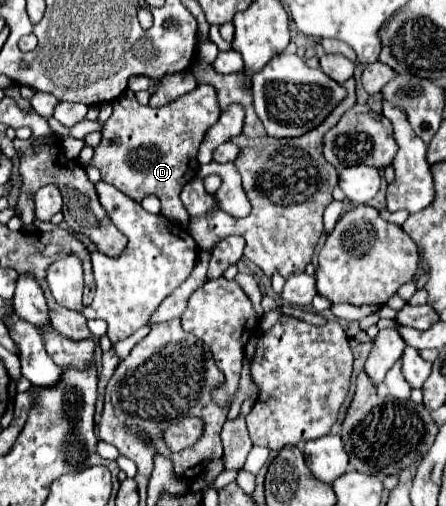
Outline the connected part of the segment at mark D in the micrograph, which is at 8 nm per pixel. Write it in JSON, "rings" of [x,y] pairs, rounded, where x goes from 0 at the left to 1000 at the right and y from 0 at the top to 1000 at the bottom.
{"rings":[[[444,168],[435,180],[359,215],[314,208],[296,180],[278,180],[251,211],[256,223],[229,251],[229,279],[211,291],[202,322],[224,338],[238,362],[256,366],[300,397],[318,397],[327,385],[345,381],[368,409],[368,425],[390,433],[390,441],[422,449],[426,429],[408,409],[404,377],[439,350],[448,334],[439,318],[444,291],[462,259],[489,239],[493,215],[484,180],[471,168]]]}

